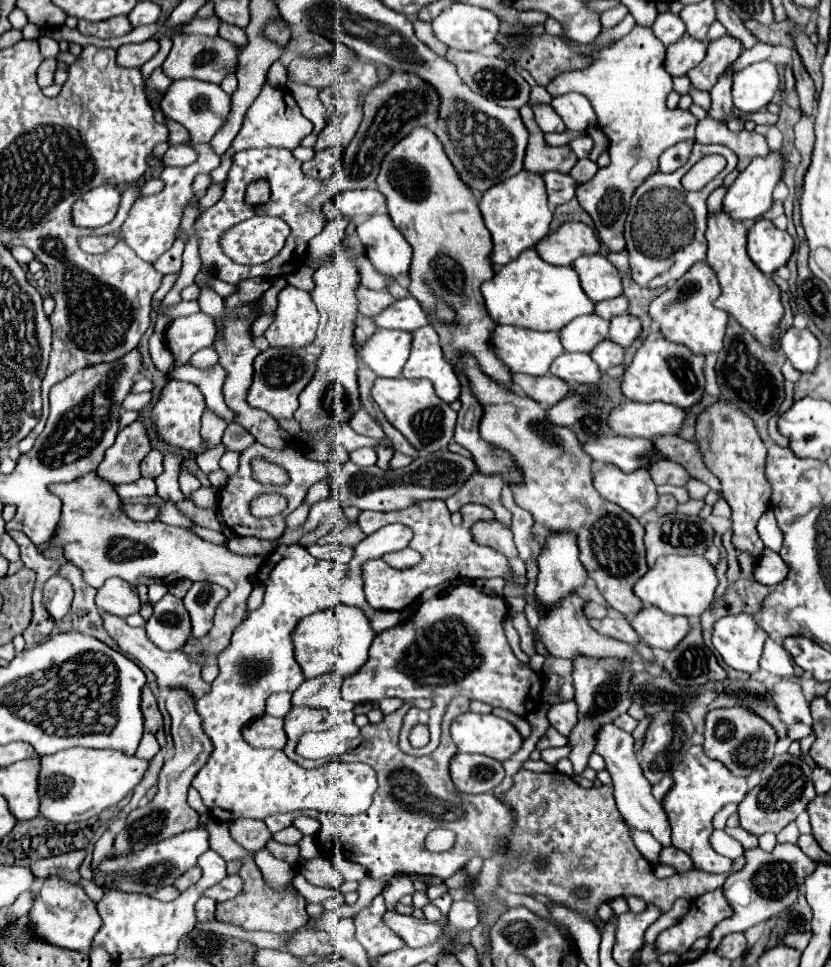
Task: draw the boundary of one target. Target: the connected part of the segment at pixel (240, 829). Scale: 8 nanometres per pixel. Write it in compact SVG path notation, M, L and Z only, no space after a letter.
M236 819L230 823L230 833L232 839L250 853L260 851L266 845L268 837L272 837L264 821L258 819Z

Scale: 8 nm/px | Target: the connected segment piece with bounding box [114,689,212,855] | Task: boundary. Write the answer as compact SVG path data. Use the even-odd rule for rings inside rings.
M182 689L168 691L166 709L172 717L174 757L164 761L164 767L158 775L156 797L148 803L148 807L144 807L144 809L138 807L128 815L126 827L118 833L118 837L114 841L114 855L126 855L128 851L144 849L146 843L156 843L160 839L172 837L172 835L188 831L188 829L196 829L200 825L198 813L186 801L186 789L190 787L190 783L192 783L194 775L200 771L200 767L206 763L206 759L212 751L212 745L210 745L206 733L202 731L198 713L194 711L194 699L186 691L182 691Z

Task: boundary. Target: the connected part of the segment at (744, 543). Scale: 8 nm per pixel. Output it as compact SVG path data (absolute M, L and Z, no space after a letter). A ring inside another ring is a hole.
M718 399L710 407L706 407L696 421L696 441L702 451L706 467L720 479L722 497L732 507L732 529L734 529L734 545L738 549L750 551L752 555L760 555L764 549L762 539L758 537L756 523L762 513L768 509L768 501L772 489L766 481L764 465L766 465L766 445L762 443L754 421L742 411L736 409L730 401Z

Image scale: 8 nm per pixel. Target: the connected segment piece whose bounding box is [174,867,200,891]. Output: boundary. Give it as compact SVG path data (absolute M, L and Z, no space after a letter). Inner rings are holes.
M192 867L192 869L188 869L188 873L184 873L182 877L176 879L174 887L178 887L180 891L184 891L184 889L188 889L190 885L194 885L198 879L200 879L200 869L198 869L198 867Z

